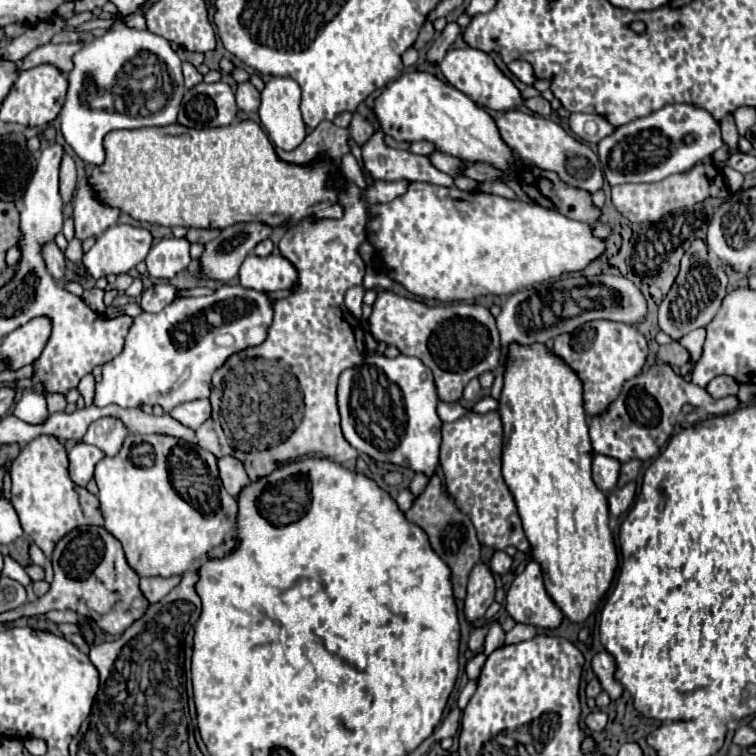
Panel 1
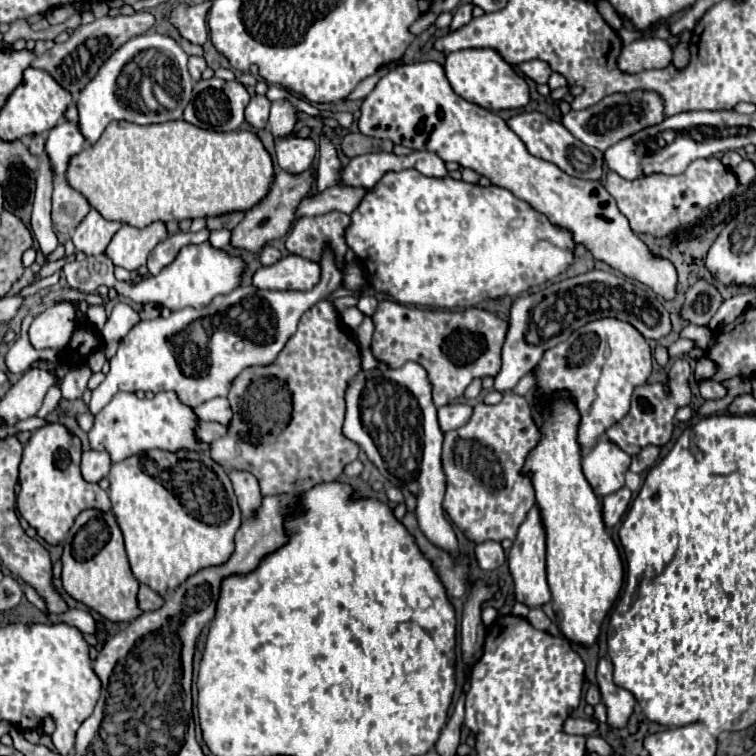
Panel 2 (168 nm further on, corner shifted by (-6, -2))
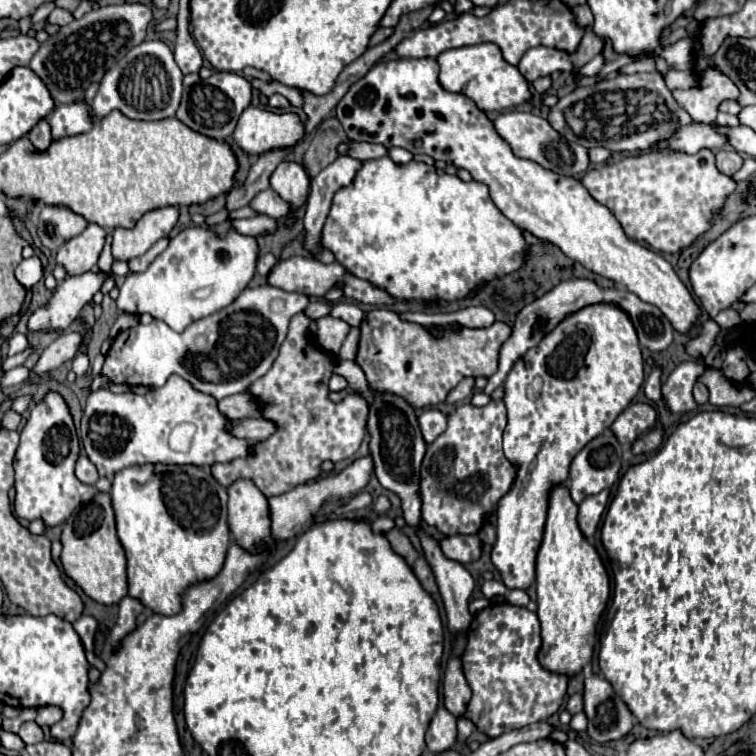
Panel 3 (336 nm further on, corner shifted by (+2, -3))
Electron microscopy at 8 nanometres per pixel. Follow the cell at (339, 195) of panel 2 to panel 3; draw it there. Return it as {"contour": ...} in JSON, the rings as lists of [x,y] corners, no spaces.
{"contour":[[[270,188],[258,192],[250,200],[250,208],[256,210],[256,212],[260,212],[260,214],[266,214],[270,218],[276,218],[276,220],[284,218],[290,212],[288,204],[284,204],[284,200],[280,200],[280,196],[274,190],[270,190]]]}

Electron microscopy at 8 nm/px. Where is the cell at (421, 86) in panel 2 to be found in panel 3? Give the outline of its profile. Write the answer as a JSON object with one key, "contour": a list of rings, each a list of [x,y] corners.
{"contour":[[[398,58],[398,60],[378,62],[368,70],[366,76],[354,82],[350,90],[344,94],[344,98],[338,102],[336,118],[344,126],[344,132],[348,134],[350,140],[378,142],[388,148],[400,146],[412,154],[428,154],[434,160],[452,162],[456,168],[468,170],[476,182],[488,186],[490,198],[508,220],[512,220],[522,230],[528,230],[536,238],[556,244],[568,258],[580,262],[584,268],[592,270],[594,274],[600,274],[616,284],[622,284],[644,302],[654,304],[672,322],[674,330],[688,334],[690,328],[700,318],[702,314],[700,306],[694,302],[690,290],[682,284],[670,262],[666,262],[660,254],[630,240],[620,228],[620,222],[612,216],[612,212],[608,212],[608,208],[604,208],[602,204],[596,204],[596,200],[588,196],[588,190],[580,184],[578,178],[568,178],[562,174],[548,172],[532,160],[522,160],[514,156],[508,144],[500,140],[486,114],[468,96],[452,94],[440,86],[438,62],[434,58]]]}

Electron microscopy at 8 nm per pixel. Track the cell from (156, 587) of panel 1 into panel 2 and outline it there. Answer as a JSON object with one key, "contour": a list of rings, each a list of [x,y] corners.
{"contour":[[[140,585],[140,593],[138,593],[138,603],[144,611],[154,611],[164,603],[164,597],[158,595],[154,589],[150,589],[148,585]]]}

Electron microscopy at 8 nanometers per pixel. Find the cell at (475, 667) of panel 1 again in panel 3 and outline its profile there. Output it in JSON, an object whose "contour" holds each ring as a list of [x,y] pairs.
{"contour":[[[440,706],[430,722],[426,732],[426,746],[430,752],[444,752],[450,750],[458,740],[456,716],[452,716],[444,706]]]}

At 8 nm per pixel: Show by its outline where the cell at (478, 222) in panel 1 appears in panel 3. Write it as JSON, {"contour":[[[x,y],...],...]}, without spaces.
{"contour":[[[388,156],[362,162],[354,180],[334,194],[320,242],[354,276],[388,290],[398,300],[422,302],[462,300],[482,282],[518,270],[526,252],[522,230],[496,208],[484,184],[438,174],[434,166],[416,160],[396,164]]]}

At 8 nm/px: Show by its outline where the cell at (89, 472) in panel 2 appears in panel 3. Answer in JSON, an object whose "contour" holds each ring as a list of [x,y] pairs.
{"contour":[[[82,454],[82,456],[78,458],[78,464],[76,464],[76,476],[78,476],[80,482],[90,484],[90,486],[94,486],[96,480],[98,480],[98,470],[96,470],[96,466],[88,460],[86,454]]]}

